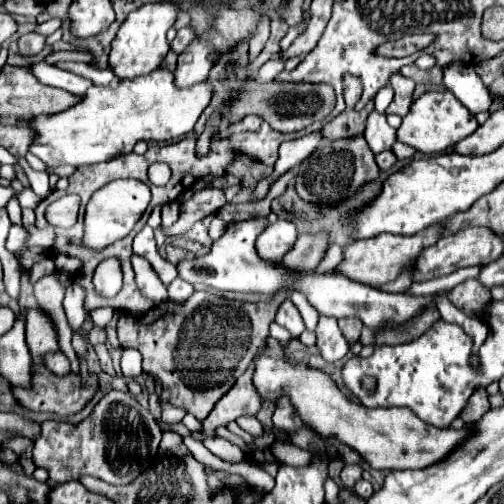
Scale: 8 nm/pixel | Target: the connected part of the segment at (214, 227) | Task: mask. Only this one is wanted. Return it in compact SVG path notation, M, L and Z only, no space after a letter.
M214 217L214 219L212 219L212 223L210 223L210 229L208 229L210 239L212 239L212 241L220 239L220 237L224 235L224 231L226 231L226 223L224 223L220 217Z

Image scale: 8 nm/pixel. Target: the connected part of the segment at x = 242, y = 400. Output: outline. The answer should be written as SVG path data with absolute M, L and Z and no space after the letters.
M252 365L246 369L246 373L236 381L236 385L216 403L212 413L202 421L202 431L194 431L194 439L212 439L216 437L216 429L228 425L230 421L236 421L238 417L256 417L260 411L262 401L256 389L252 387Z

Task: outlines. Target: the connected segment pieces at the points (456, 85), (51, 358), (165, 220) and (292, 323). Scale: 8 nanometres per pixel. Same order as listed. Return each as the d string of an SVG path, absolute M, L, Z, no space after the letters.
M448 65L444 69L444 87L450 89L472 115L490 109L492 97L472 65Z
M62 351L46 353L44 355L44 365L48 365L48 369L52 369L52 373L56 373L58 377L62 377L64 373L70 373L70 363L68 363L68 359Z
M178 201L164 205L162 207L162 227L170 227L172 223L176 223L178 215L180 215L180 203Z
M284 301L276 313L276 323L286 327L292 337L298 337L302 331L304 331L304 323L302 323L302 317L298 313L298 309L294 307L292 301Z

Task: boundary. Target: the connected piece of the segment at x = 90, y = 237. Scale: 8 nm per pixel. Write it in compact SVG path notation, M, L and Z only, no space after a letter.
M116 179L98 189L86 205L82 245L92 251L102 251L118 239L124 239L134 229L138 219L144 215L146 207L150 205L150 197L150 187L136 179Z

